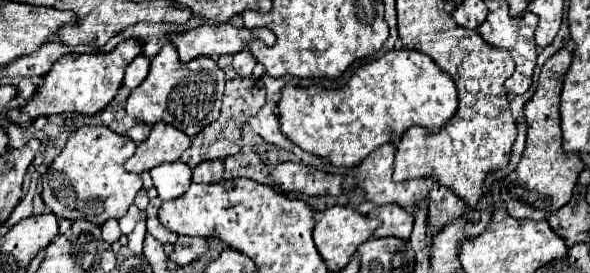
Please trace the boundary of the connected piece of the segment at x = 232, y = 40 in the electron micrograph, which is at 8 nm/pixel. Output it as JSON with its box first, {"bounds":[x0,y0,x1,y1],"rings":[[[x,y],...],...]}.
{"bounds":[169,23,253,63],"rings":[[[223,23],[215,27],[201,25],[187,33],[173,33],[169,39],[179,51],[179,61],[187,63],[201,55],[235,55],[253,41],[253,33],[245,27],[235,29],[233,25]]]}

